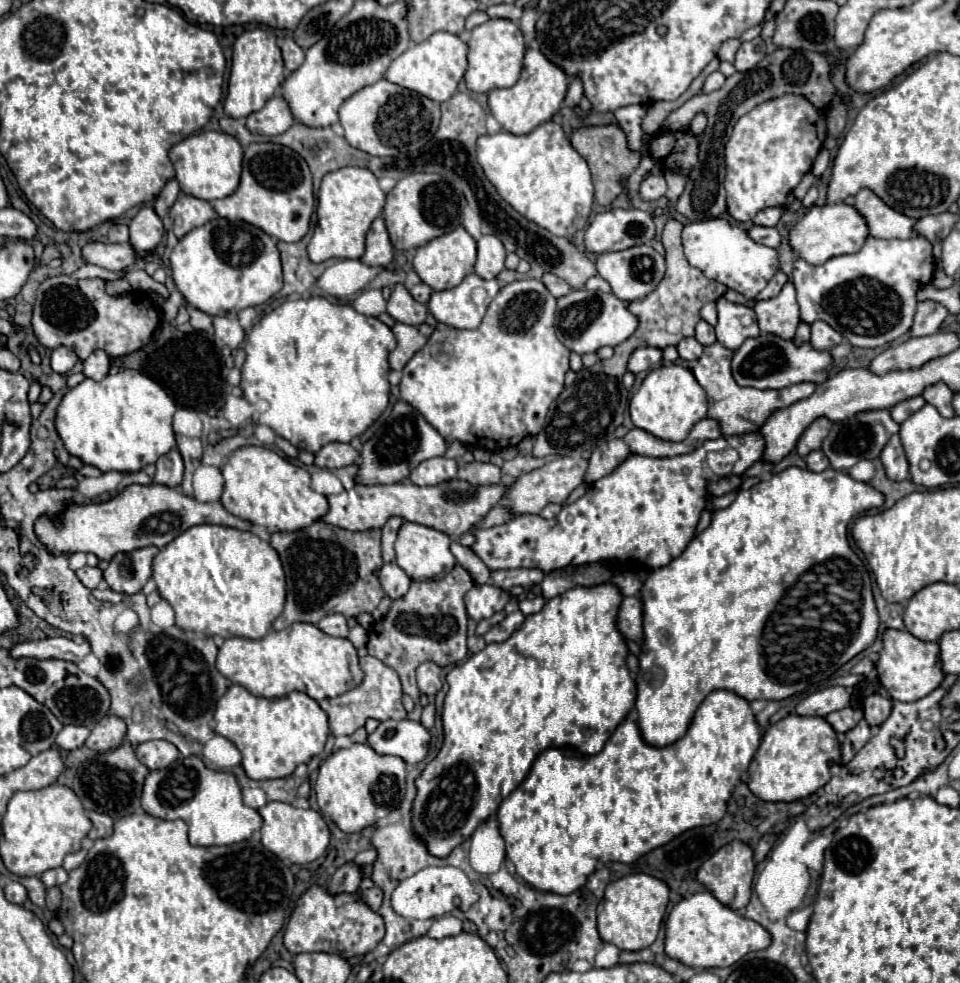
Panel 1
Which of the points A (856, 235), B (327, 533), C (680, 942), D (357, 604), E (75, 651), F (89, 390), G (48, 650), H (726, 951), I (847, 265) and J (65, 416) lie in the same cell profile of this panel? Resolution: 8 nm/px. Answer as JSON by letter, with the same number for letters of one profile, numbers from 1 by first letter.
{"A":1,"B":2,"C":3,"D":2,"E":4,"F":5,"G":4,"H":3,"I":6,"J":5}

